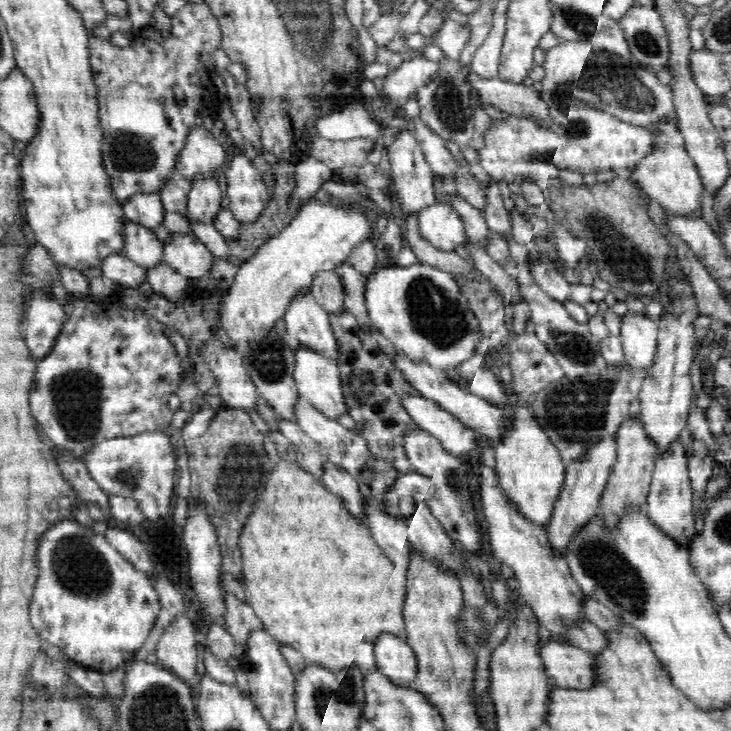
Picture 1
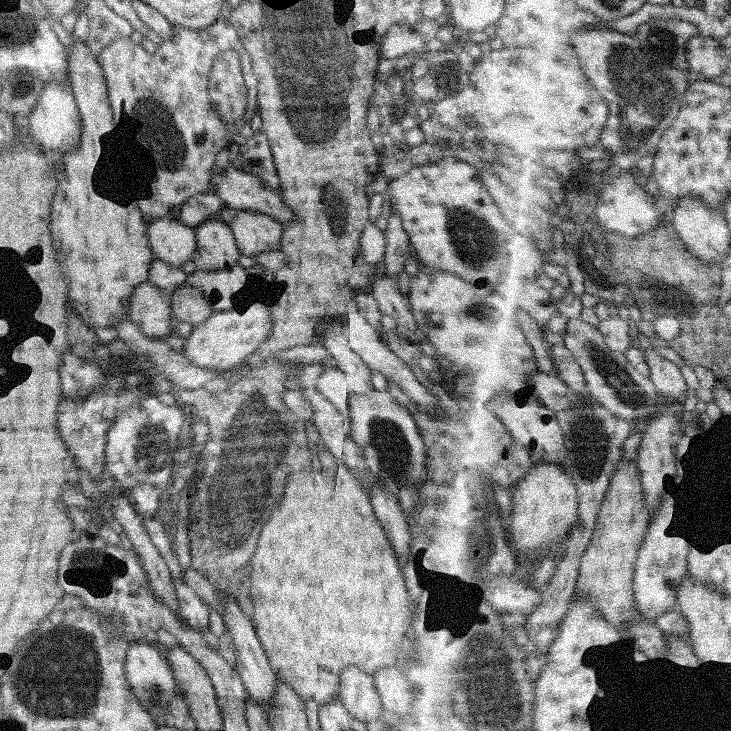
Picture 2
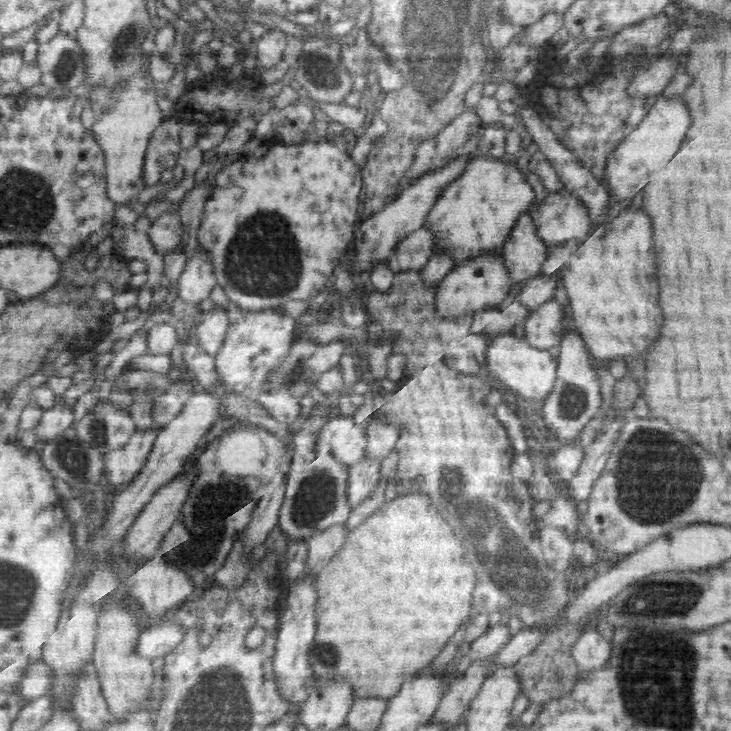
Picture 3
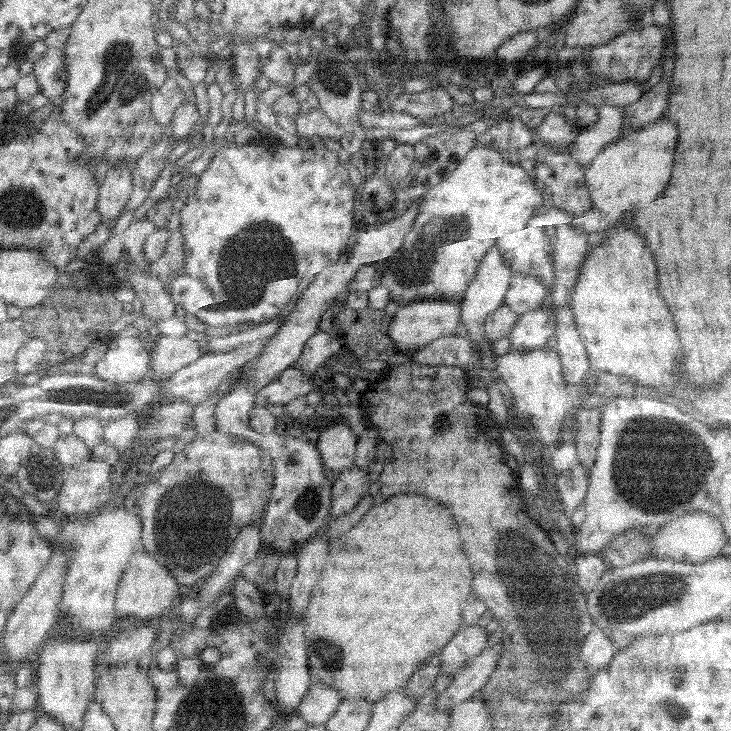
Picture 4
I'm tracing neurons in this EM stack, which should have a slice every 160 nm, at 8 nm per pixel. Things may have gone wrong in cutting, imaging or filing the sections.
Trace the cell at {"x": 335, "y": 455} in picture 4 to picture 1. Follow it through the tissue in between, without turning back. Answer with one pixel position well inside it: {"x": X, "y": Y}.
{"x": 318, "y": 378}

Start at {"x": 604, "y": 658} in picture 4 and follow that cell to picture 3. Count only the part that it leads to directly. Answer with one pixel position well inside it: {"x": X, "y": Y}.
{"x": 591, "y": 652}

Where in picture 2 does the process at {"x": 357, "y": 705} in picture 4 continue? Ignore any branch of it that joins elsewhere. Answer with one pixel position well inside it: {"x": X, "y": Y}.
{"x": 322, "y": 686}

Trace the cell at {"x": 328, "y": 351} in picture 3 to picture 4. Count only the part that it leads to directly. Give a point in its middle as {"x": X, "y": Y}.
{"x": 292, "y": 383}

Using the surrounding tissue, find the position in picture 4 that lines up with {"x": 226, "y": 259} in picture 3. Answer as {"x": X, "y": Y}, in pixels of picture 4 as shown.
{"x": 227, "y": 266}

